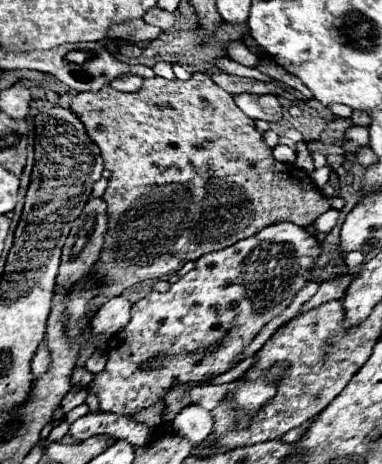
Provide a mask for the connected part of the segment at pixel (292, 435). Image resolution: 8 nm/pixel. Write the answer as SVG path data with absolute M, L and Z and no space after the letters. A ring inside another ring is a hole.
M314 418L306 421L301 426L291 429L280 438L280 441L284 441L285 443L293 443L299 440L308 430L313 420Z

